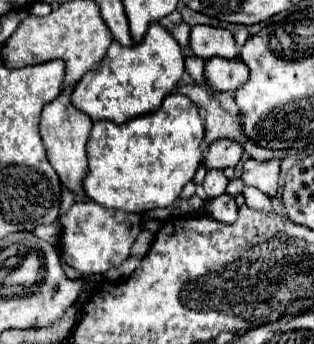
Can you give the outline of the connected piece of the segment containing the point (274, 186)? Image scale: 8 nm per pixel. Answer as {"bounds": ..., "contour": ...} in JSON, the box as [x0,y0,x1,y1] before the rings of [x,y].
{"bounds":[242,160,280,198],"contour":[[[246,160],[242,166],[242,182],[246,186],[258,188],[270,198],[274,198],[278,192],[278,178],[280,178],[280,160],[268,162]]]}

